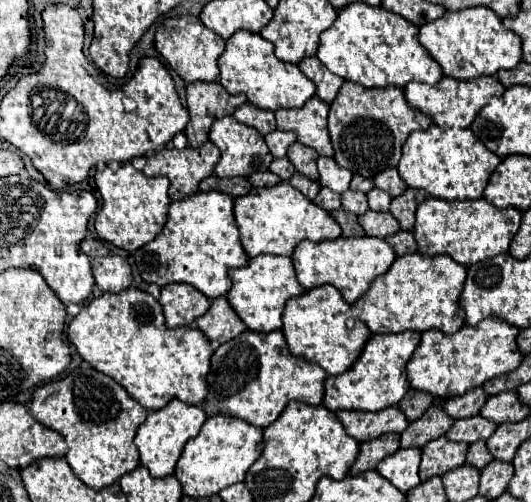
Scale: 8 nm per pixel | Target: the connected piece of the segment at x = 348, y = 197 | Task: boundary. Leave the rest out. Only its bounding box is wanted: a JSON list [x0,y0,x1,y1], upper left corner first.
[343,190,369,216]

